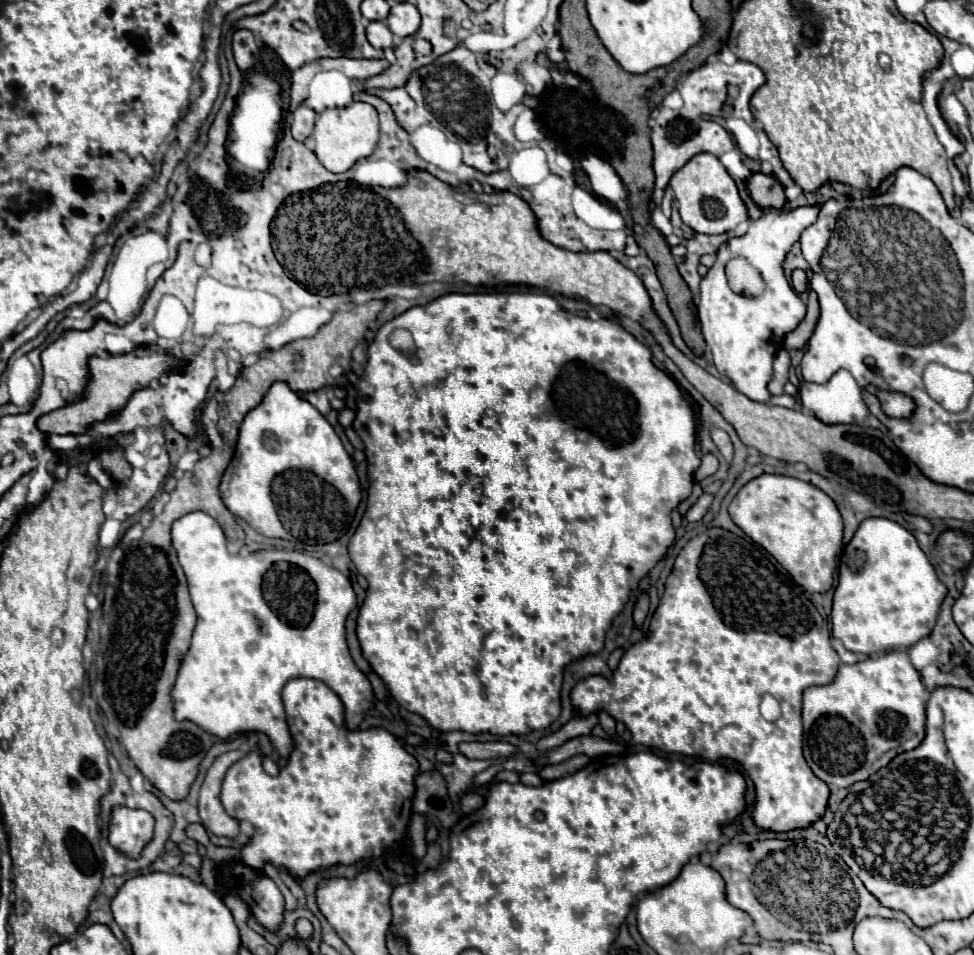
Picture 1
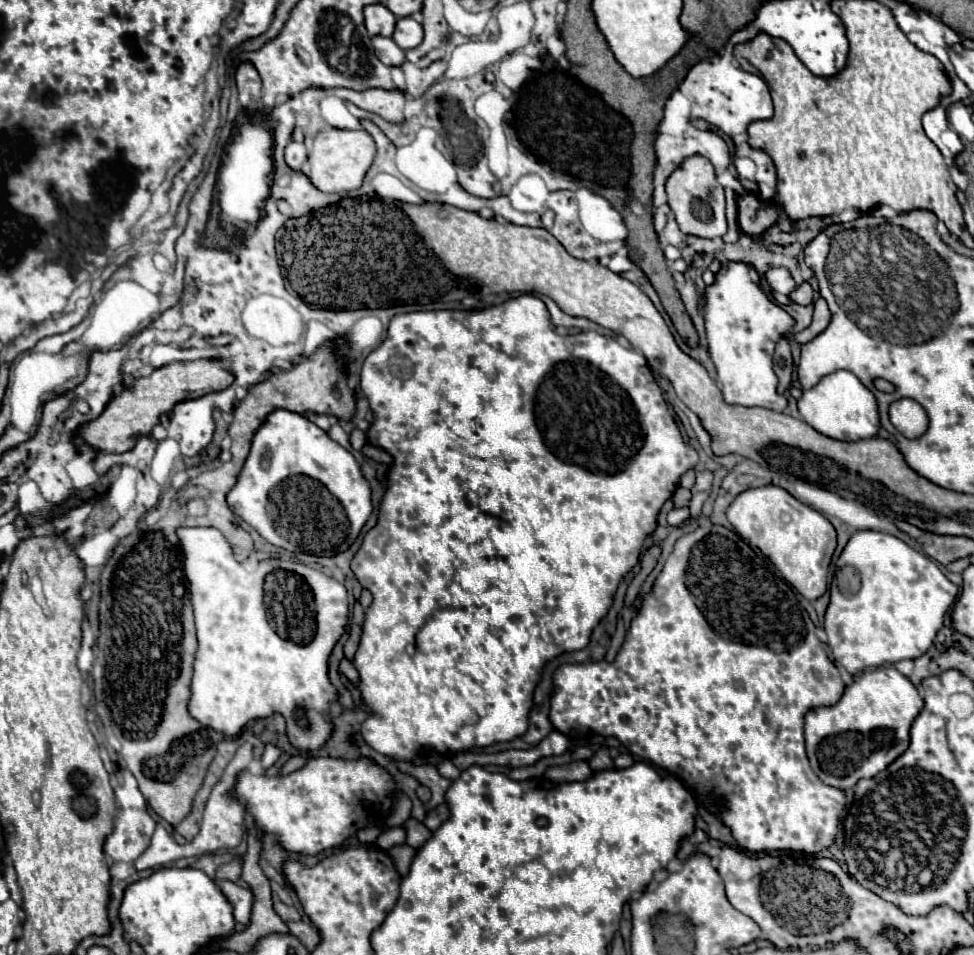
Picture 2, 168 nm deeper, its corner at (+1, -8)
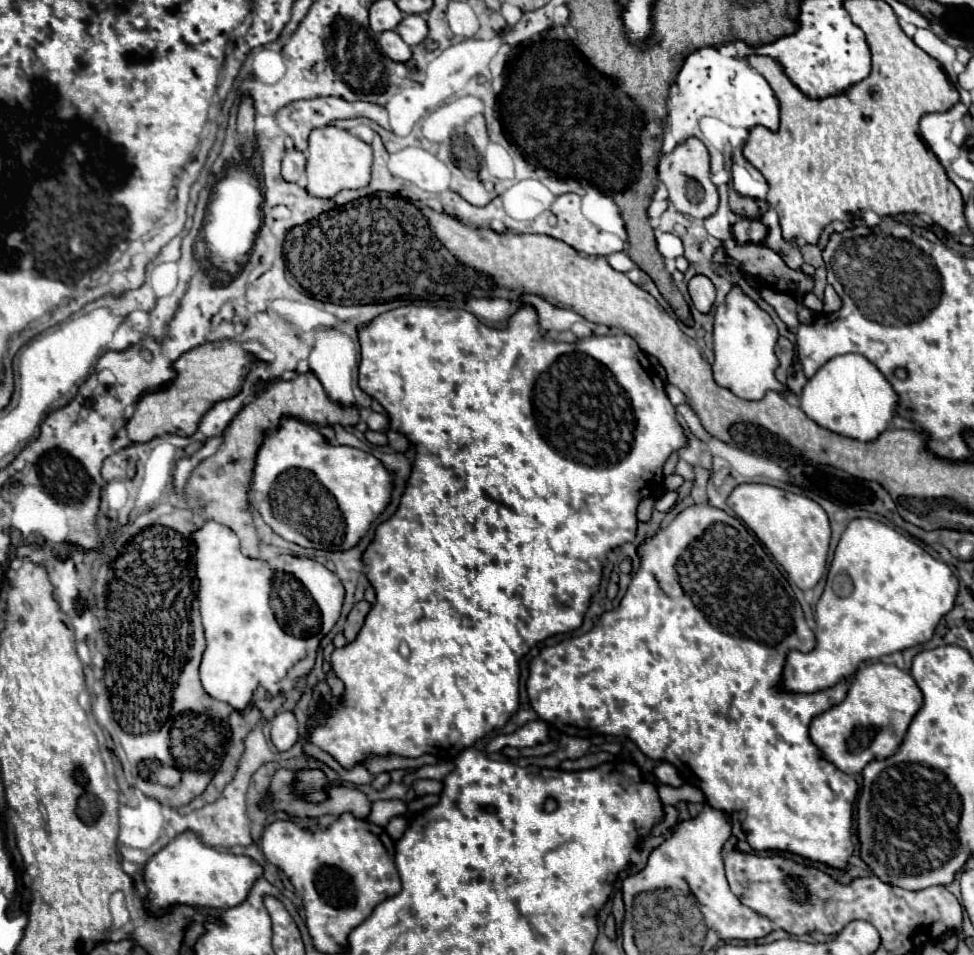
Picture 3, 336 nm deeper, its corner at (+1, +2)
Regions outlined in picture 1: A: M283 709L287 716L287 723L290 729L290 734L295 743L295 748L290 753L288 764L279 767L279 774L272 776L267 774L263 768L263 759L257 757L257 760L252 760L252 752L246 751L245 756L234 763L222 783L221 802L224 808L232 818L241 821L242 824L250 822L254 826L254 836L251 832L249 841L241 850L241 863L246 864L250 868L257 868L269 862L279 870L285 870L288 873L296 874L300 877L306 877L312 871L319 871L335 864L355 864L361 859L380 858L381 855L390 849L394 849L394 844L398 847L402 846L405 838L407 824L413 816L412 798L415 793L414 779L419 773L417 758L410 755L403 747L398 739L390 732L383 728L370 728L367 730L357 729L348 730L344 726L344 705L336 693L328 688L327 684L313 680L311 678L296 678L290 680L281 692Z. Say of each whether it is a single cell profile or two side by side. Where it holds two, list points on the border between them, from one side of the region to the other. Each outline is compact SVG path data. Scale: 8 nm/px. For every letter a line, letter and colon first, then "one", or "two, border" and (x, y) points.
A: one

